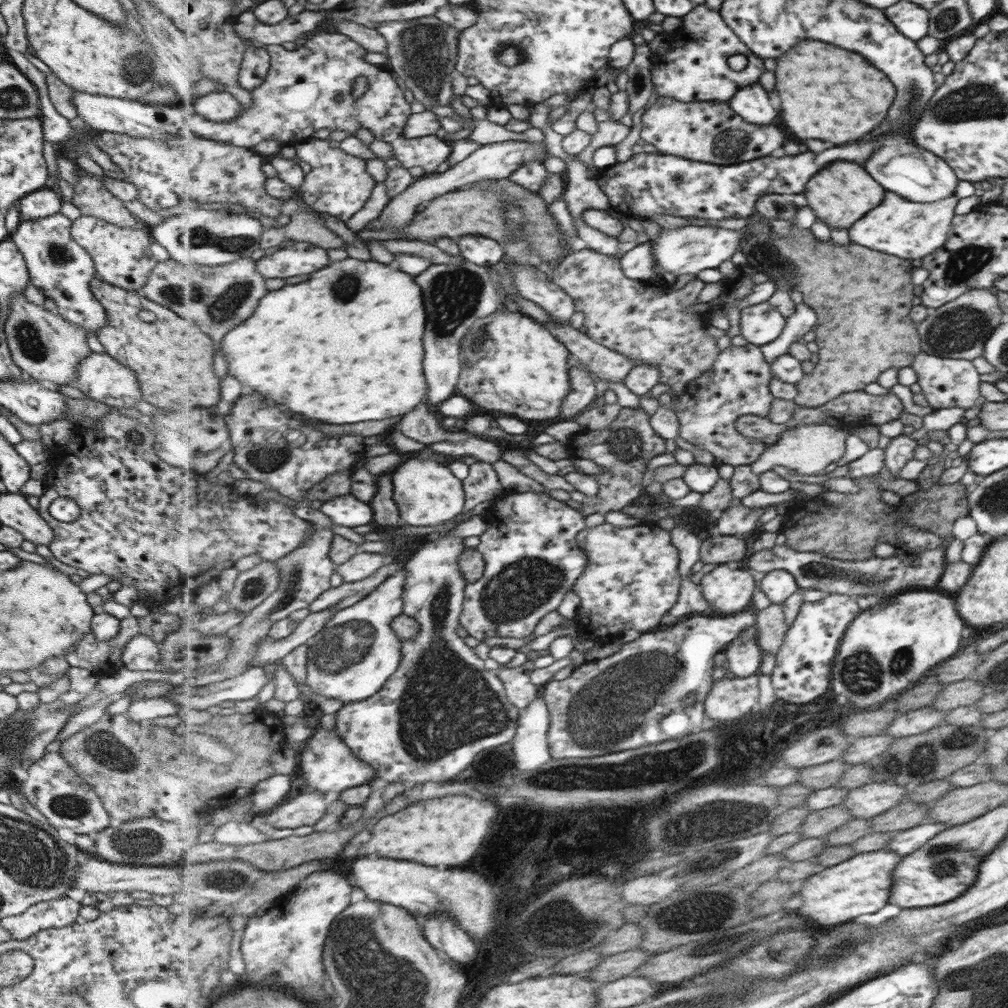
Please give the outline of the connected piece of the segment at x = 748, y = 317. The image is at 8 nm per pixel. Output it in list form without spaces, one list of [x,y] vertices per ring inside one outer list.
[[[770,301],[744,306],[740,311],[740,334],[758,347],[777,340],[785,330],[785,316]]]

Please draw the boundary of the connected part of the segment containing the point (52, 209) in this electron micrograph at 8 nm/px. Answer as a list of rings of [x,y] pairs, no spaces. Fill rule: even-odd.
[[[49,185],[22,197],[16,207],[19,220],[24,221],[51,216],[59,212],[60,204],[58,191]]]

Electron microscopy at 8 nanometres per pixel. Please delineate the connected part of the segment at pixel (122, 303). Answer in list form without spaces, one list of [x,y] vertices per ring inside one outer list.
[[[95,276],[90,280],[90,291],[103,307],[105,324],[97,331],[96,337],[102,344],[103,350],[112,359],[121,363],[137,374],[138,385],[141,388],[141,399],[152,404],[155,408],[169,412],[170,417],[177,417],[177,410],[193,410],[197,407],[213,407],[221,400],[221,380],[215,376],[213,362],[215,362],[215,348],[213,340],[199,330],[199,326],[191,320],[185,322],[177,318],[172,310],[161,306],[152,300],[139,296],[134,291],[126,291],[122,288],[111,286]]]

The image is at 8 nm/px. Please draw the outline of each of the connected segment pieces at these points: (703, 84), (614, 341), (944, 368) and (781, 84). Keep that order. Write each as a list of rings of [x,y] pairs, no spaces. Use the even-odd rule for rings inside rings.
[[[699,4],[682,20],[681,28],[673,33],[673,49],[657,55],[652,62],[656,99],[673,98],[685,103],[730,103],[743,88],[761,82],[763,74],[767,72],[763,59],[735,34],[719,10],[707,4]],[[735,54],[743,54],[748,60],[740,72],[731,70],[729,66],[729,58]]]
[[[581,245],[575,252],[565,257],[554,270],[554,283],[557,283],[571,298],[574,298],[576,310],[584,313],[586,333],[597,343],[633,359],[637,365],[650,364],[662,370],[661,383],[673,388],[675,396],[687,392],[694,380],[710,371],[721,354],[719,338],[711,337],[710,304],[702,305],[703,280],[693,278],[677,291],[666,286],[662,293],[656,291],[647,281],[629,278],[622,269],[621,258],[604,255],[595,249]]]
[[[921,351],[918,355],[914,356],[913,362],[908,367],[914,370],[914,373],[916,374],[916,382],[921,389],[920,392],[924,395],[928,405],[933,409],[956,406],[961,407],[965,411],[977,402],[977,398],[982,398],[982,401],[985,402],[984,398],[979,395],[979,391],[977,390],[977,386],[980,383],[979,373],[977,373],[973,365],[971,365],[971,361],[946,359],[940,356],[929,355]]]
[[[803,40],[795,52],[780,56],[777,62],[777,90],[783,100],[783,120],[799,138],[819,138],[833,144],[857,140],[883,120],[895,90],[887,76],[867,64],[855,52]],[[849,98],[861,98],[855,110],[847,110]]]

